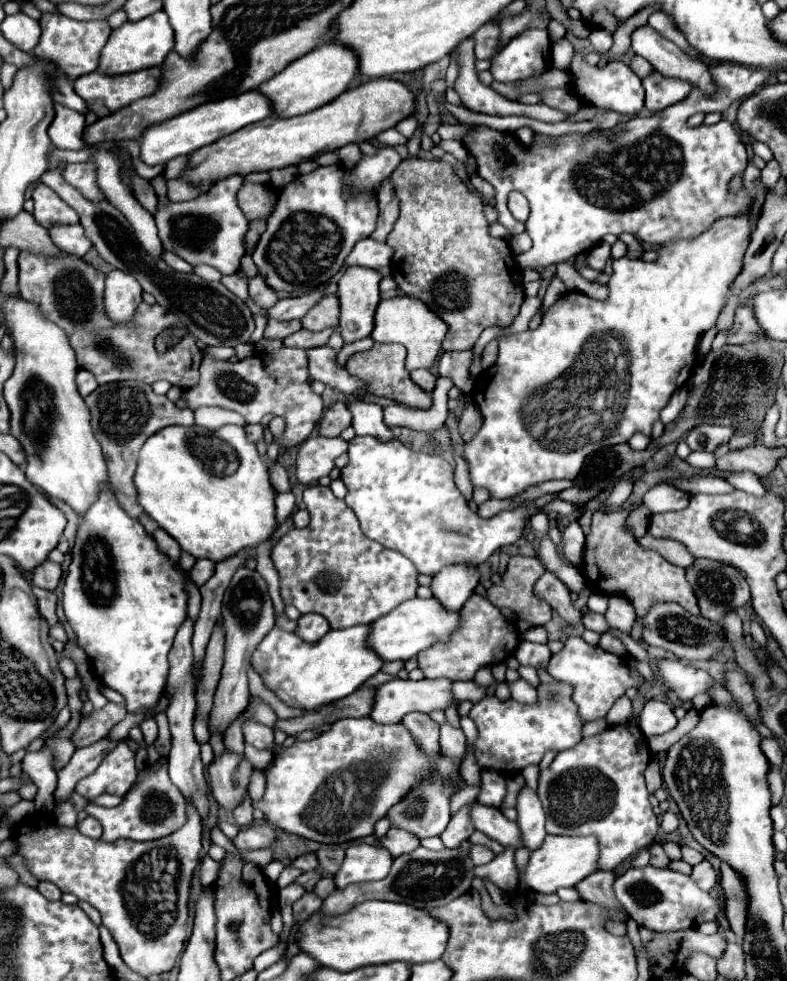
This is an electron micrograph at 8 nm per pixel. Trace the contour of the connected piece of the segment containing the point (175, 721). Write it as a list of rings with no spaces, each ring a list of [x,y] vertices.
[[[186,617],[186,621],[180,625],[168,659],[170,659],[170,675],[168,675],[168,685],[166,685],[166,697],[168,697],[166,715],[170,723],[170,733],[172,733],[172,751],[168,755],[168,775],[170,775],[170,781],[184,795],[192,797],[194,807],[204,819],[208,815],[204,765],[200,761],[200,745],[196,743],[192,735],[192,723],[196,715],[196,679],[192,679],[192,619],[190,617]]]

